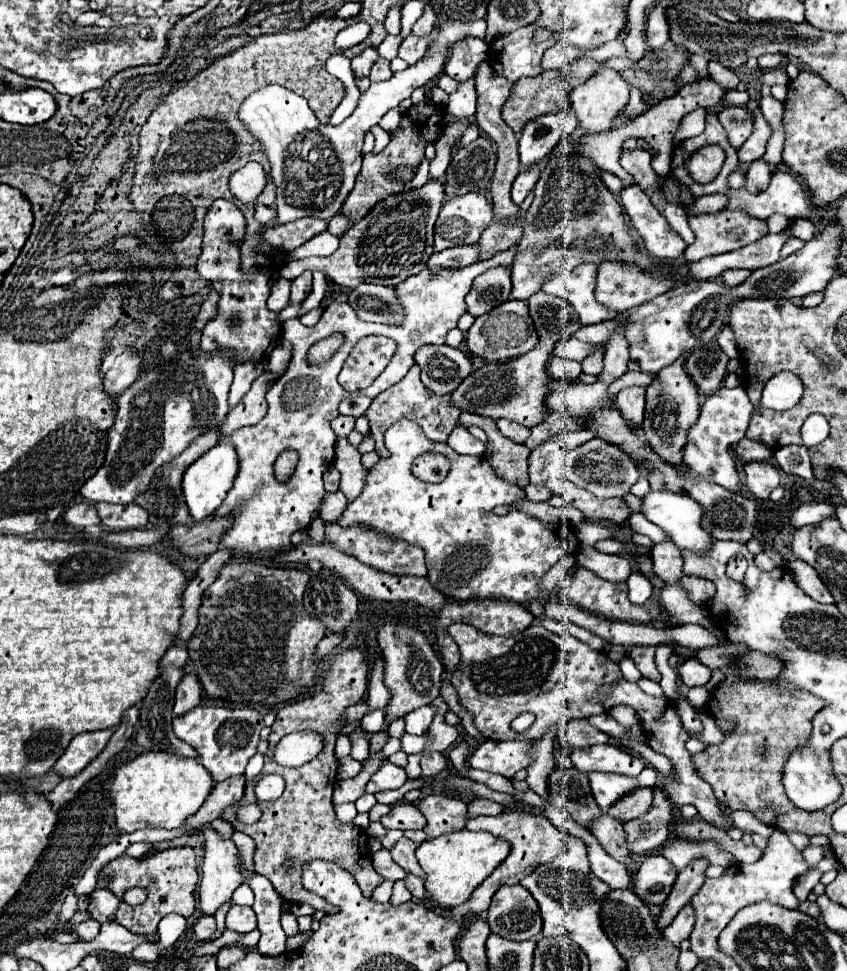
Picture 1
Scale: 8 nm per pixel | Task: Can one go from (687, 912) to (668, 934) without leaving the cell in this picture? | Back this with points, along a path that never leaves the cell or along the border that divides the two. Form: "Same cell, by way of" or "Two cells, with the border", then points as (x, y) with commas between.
Same cell, by way of (680, 924)

